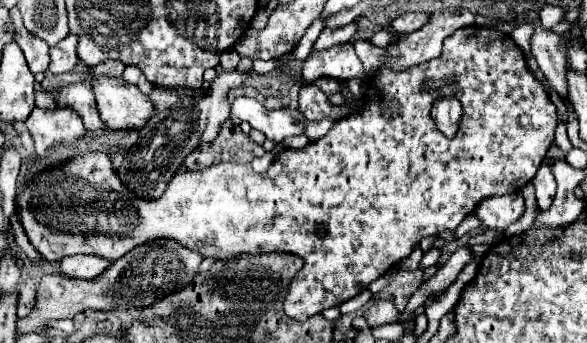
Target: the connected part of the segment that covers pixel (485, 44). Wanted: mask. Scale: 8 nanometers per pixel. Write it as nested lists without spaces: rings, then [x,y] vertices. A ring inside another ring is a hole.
[[[480,26],[456,30],[444,40],[442,54],[430,62],[406,72],[380,70],[370,78],[364,100],[364,110],[336,120],[324,138],[310,142],[310,148],[280,152],[264,174],[252,172],[246,164],[218,164],[204,172],[180,170],[160,200],[136,200],[120,184],[110,158],[104,152],[88,150],[62,168],[40,172],[24,188],[20,198],[22,226],[30,244],[50,262],[72,254],[96,254],[114,262],[156,236],[172,236],[204,258],[216,260],[240,254],[292,252],[304,260],[304,268],[290,284],[284,312],[292,320],[304,322],[356,296],[406,258],[422,238],[456,230],[480,200],[518,192],[526,186],[542,166],[558,125],[556,106],[528,70],[522,50],[508,34]],[[428,78],[450,78],[450,84],[426,92],[420,84]],[[442,96],[456,96],[464,108],[458,134],[452,140],[434,126],[430,116],[432,104]],[[320,224],[326,226],[324,238],[316,234]]]

